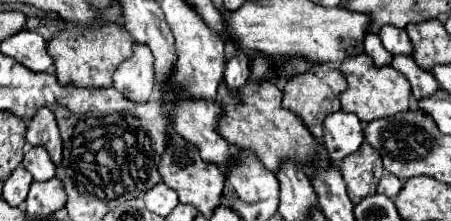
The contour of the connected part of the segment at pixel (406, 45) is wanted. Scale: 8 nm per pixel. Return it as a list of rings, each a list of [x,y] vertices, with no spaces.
[[[384,25],[380,29],[380,39],[382,39],[382,45],[392,53],[392,55],[410,55],[412,53],[412,41],[406,33],[406,29],[398,29],[394,25]]]

